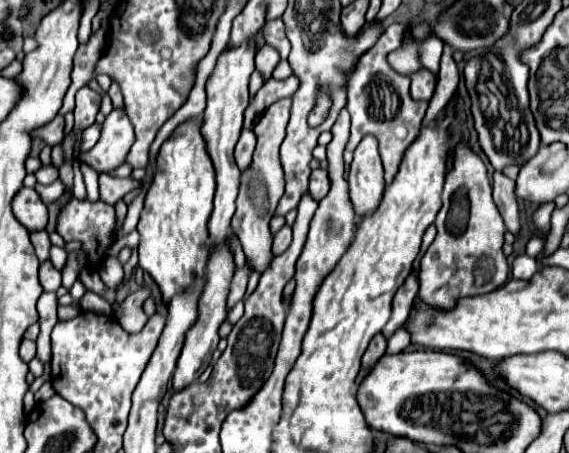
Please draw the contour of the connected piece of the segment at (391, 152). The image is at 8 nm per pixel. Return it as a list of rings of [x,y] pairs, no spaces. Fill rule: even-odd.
[[[393,23],[387,27],[387,31],[381,35],[381,39],[361,55],[361,67],[353,73],[353,83],[349,83],[347,93],[347,109],[351,113],[351,139],[347,147],[355,147],[361,137],[375,135],[379,141],[379,153],[385,167],[385,185],[393,181],[393,177],[399,171],[399,165],[403,161],[403,155],[407,147],[417,139],[421,131],[421,121],[427,111],[427,101],[417,103],[409,99],[409,77],[397,75],[389,63],[385,63],[385,55],[399,47],[401,35],[405,31],[405,25]]]

